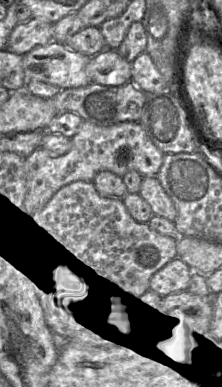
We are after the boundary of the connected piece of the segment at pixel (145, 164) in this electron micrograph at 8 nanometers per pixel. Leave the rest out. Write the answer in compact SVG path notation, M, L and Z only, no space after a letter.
M83 120L78 132L71 138L72 148L61 156L54 156L42 147L25 158L25 172L31 209L45 205L63 186L75 181L93 182L100 171L111 171L121 178L129 171L137 171L143 176L157 176L165 154L152 142L139 122L122 122L103 126Z

